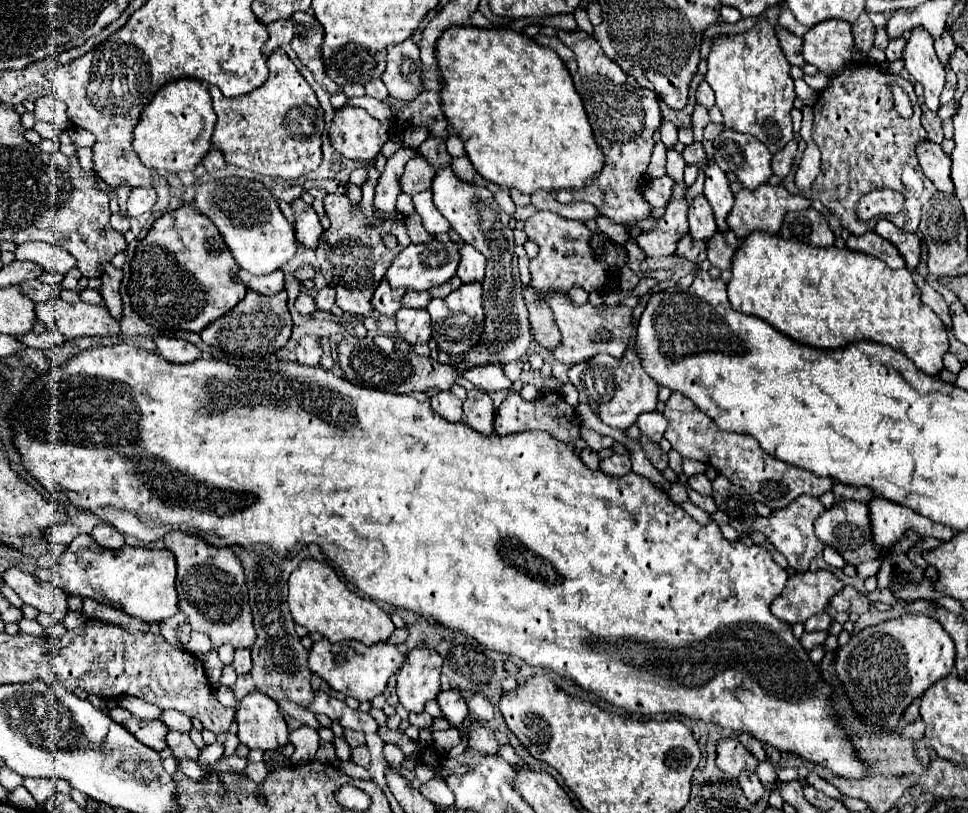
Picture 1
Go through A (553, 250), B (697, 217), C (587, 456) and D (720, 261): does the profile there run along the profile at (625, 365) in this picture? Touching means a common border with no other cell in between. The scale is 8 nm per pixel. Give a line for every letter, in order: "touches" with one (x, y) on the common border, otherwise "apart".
A: apart
B: apart
C: apart
D: apart

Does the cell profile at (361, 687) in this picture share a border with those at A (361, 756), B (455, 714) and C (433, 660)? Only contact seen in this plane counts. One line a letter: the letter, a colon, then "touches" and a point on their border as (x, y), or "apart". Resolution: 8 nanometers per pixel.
A: apart
B: apart
C: touches (401, 667)

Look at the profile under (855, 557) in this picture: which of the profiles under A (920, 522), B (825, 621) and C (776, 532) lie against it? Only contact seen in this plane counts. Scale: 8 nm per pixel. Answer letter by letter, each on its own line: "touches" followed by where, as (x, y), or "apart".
A: touches (870, 532)
B: apart
C: touches (814, 532)

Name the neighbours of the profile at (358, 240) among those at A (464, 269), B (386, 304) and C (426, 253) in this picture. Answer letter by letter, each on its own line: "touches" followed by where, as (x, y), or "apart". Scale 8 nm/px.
A: apart
B: touches (371, 296)
C: touches (390, 264)

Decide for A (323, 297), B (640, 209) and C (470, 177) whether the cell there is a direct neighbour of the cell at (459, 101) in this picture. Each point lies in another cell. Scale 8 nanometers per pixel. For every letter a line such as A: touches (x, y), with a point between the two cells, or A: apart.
A: apart
B: touches (593, 140)
C: touches (480, 174)

